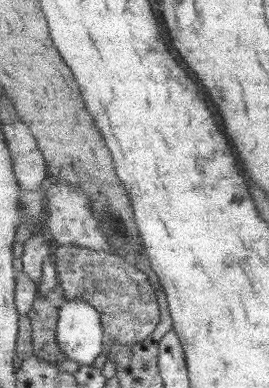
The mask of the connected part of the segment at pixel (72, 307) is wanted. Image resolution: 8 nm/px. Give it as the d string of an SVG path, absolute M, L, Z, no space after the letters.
M64 298L60 306L57 340L69 359L79 364L92 365L103 354L101 313L82 298Z

